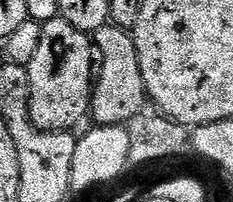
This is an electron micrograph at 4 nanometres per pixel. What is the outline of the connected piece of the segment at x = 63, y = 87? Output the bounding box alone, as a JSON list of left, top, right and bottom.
[28,17,94,131]

